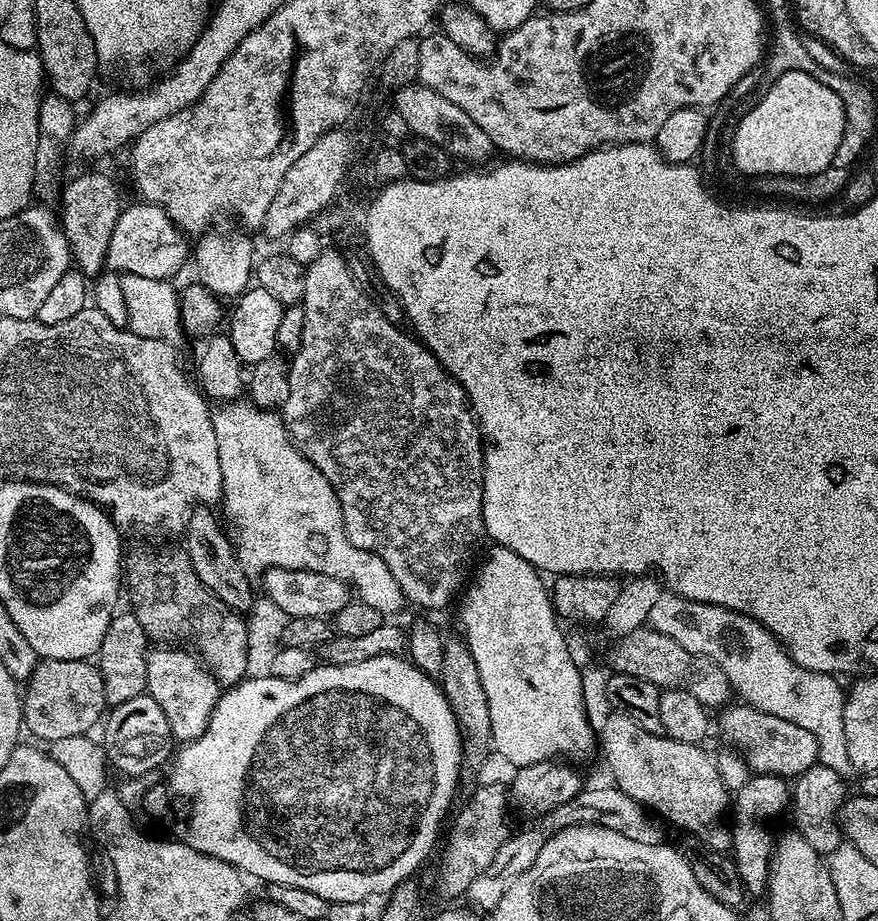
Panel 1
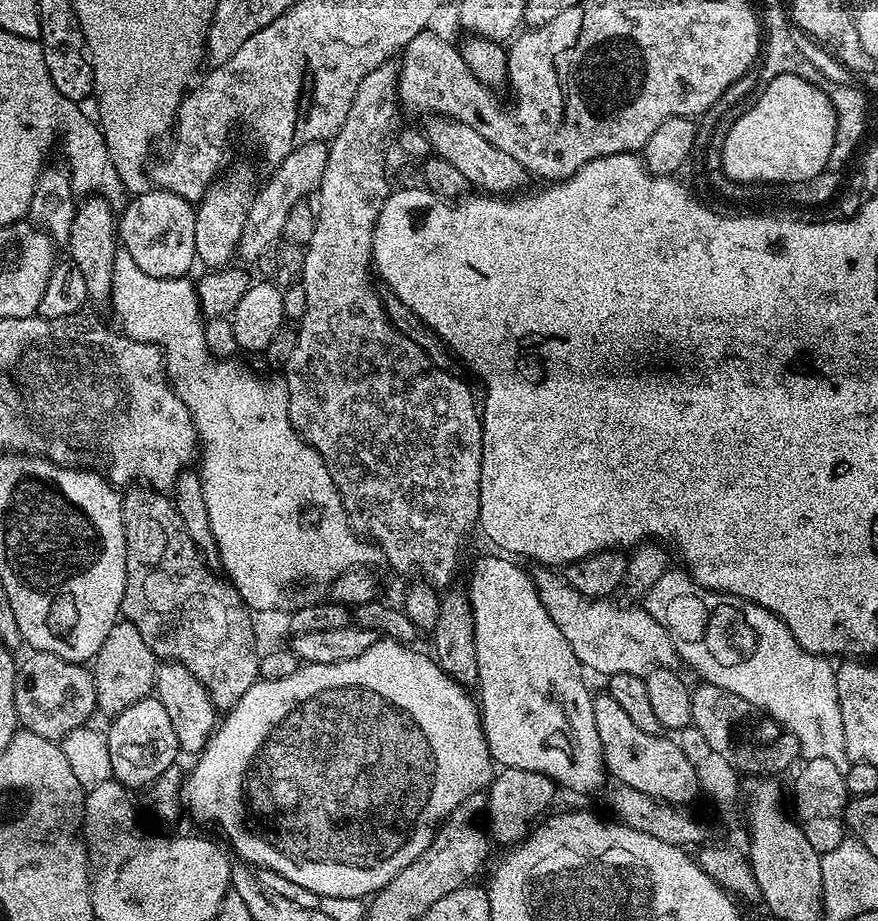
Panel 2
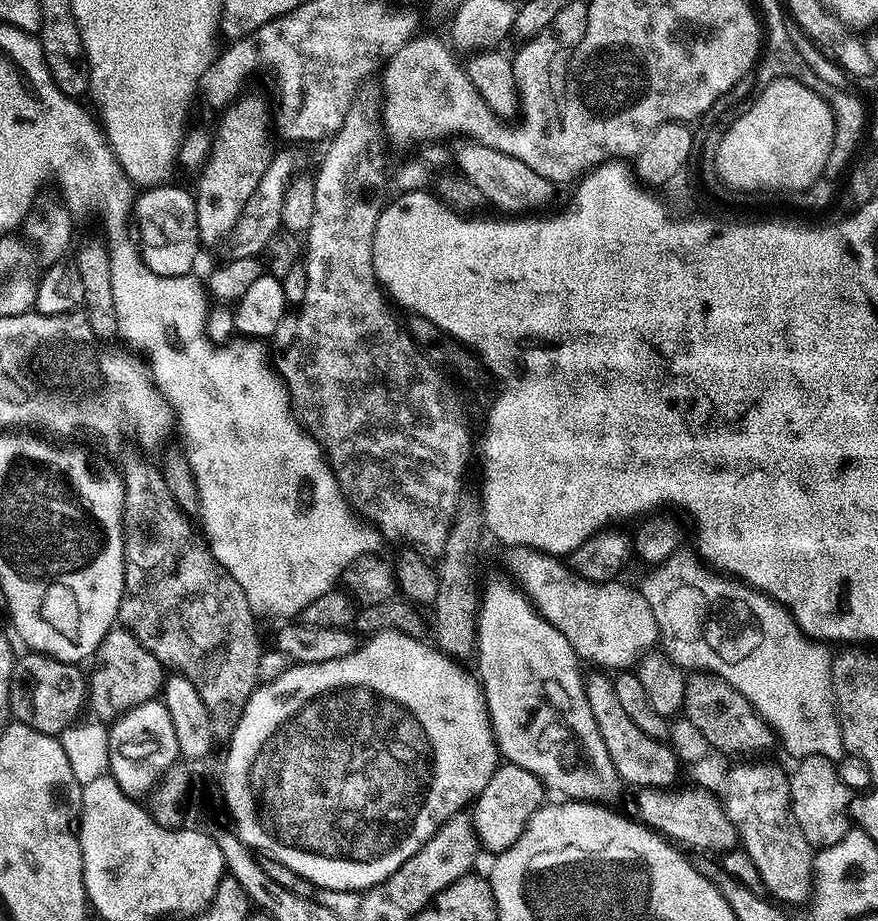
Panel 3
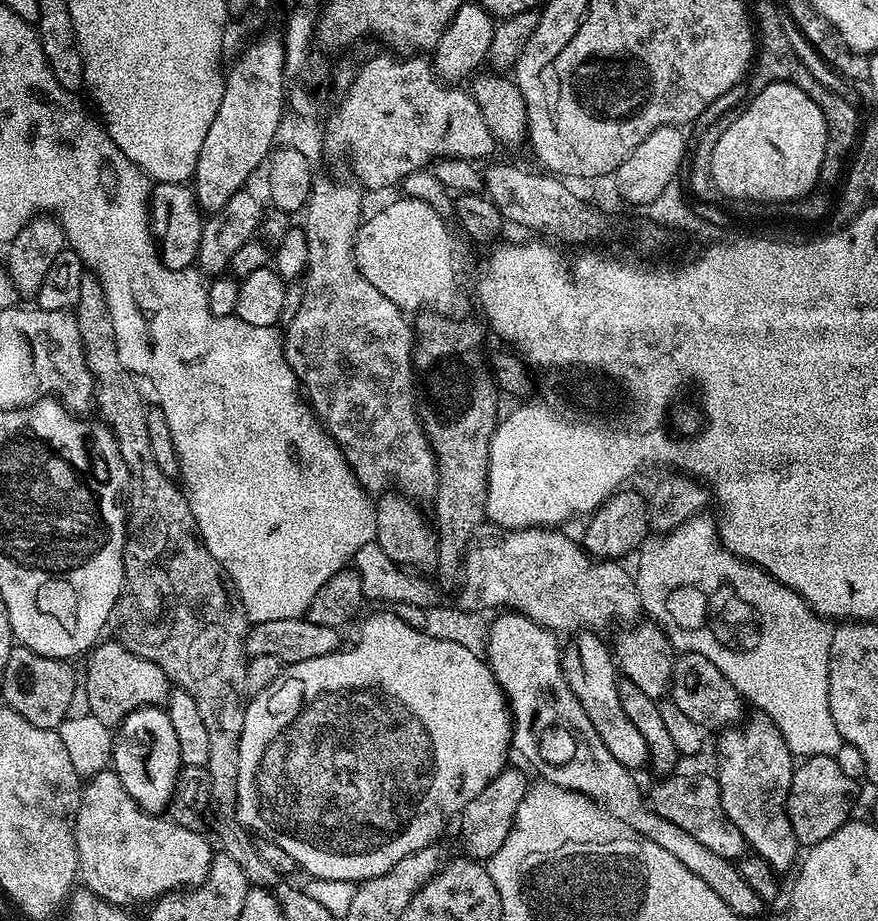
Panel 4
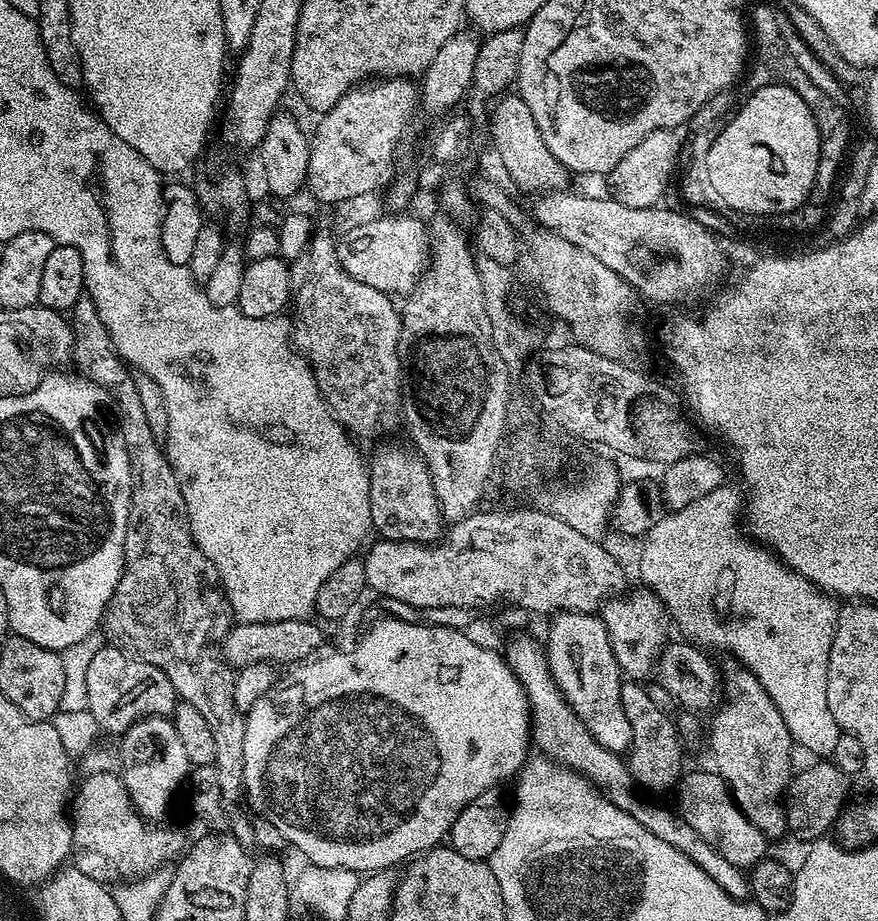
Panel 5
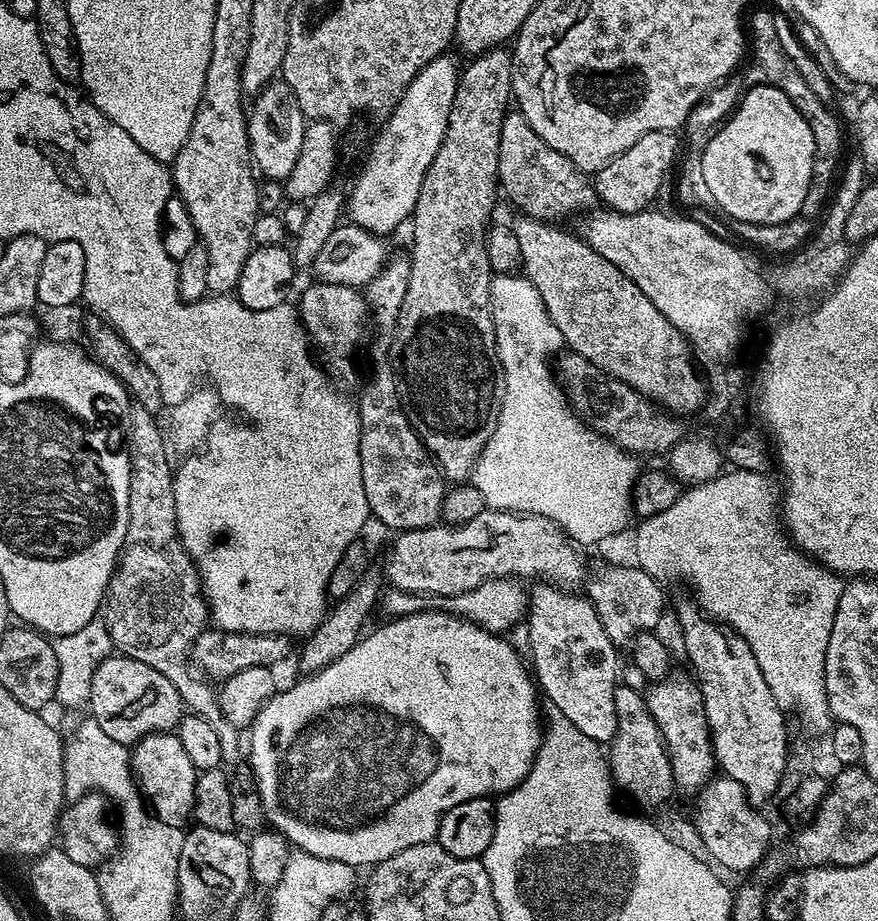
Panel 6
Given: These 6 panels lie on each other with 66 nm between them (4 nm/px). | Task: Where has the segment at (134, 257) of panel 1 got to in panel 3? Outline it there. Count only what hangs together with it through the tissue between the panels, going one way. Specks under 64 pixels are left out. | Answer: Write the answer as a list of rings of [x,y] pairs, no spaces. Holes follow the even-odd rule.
[[[165,182],[159,186],[145,187],[137,195],[134,205],[134,224],[138,229],[140,254],[146,266],[150,266],[150,270],[159,276],[189,275],[202,249],[195,195],[189,189],[187,192],[174,185]]]

